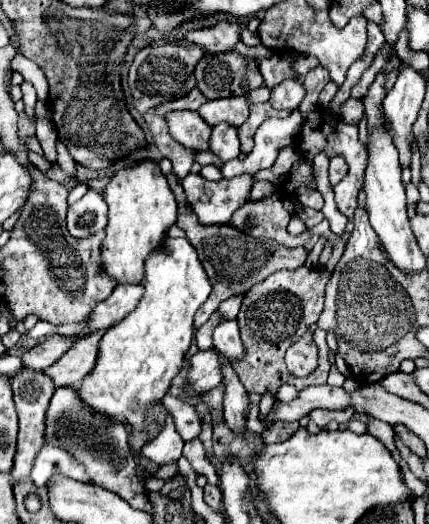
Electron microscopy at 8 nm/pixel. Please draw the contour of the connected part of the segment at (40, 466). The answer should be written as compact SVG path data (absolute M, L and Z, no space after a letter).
M43 446L35 460L30 477L33 478L34 484L39 487L43 486L55 474L73 476L77 480L91 482L85 476L85 470L81 468L81 464L77 464L77 460L73 460L73 456L67 456L67 452L63 448Z

